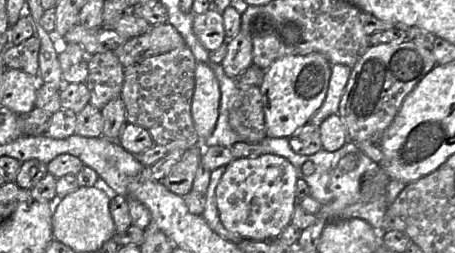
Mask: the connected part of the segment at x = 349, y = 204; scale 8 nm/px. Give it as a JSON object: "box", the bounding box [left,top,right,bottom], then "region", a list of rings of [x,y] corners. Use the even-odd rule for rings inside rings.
{"box":[260,137,391,233],"region":[[[266,137],[260,144],[264,148],[264,154],[275,154],[286,158],[292,163],[296,169],[298,178],[302,178],[308,184],[309,196],[322,204],[317,217],[323,217],[327,220],[359,218],[366,221],[380,233],[387,231],[384,228],[385,213],[389,206],[386,199],[386,186],[391,179],[379,164],[372,161],[366,154],[360,151],[355,143],[347,141],[340,149],[334,152],[329,152],[321,148],[312,155],[296,154],[291,149],[288,138]],[[347,154],[354,154],[356,156],[356,165],[351,171],[343,172],[339,169],[338,162]],[[306,162],[314,164],[314,172],[312,174],[303,174],[302,166]],[[368,171],[374,174],[374,194],[370,201],[362,201],[360,194],[361,177]]]}

